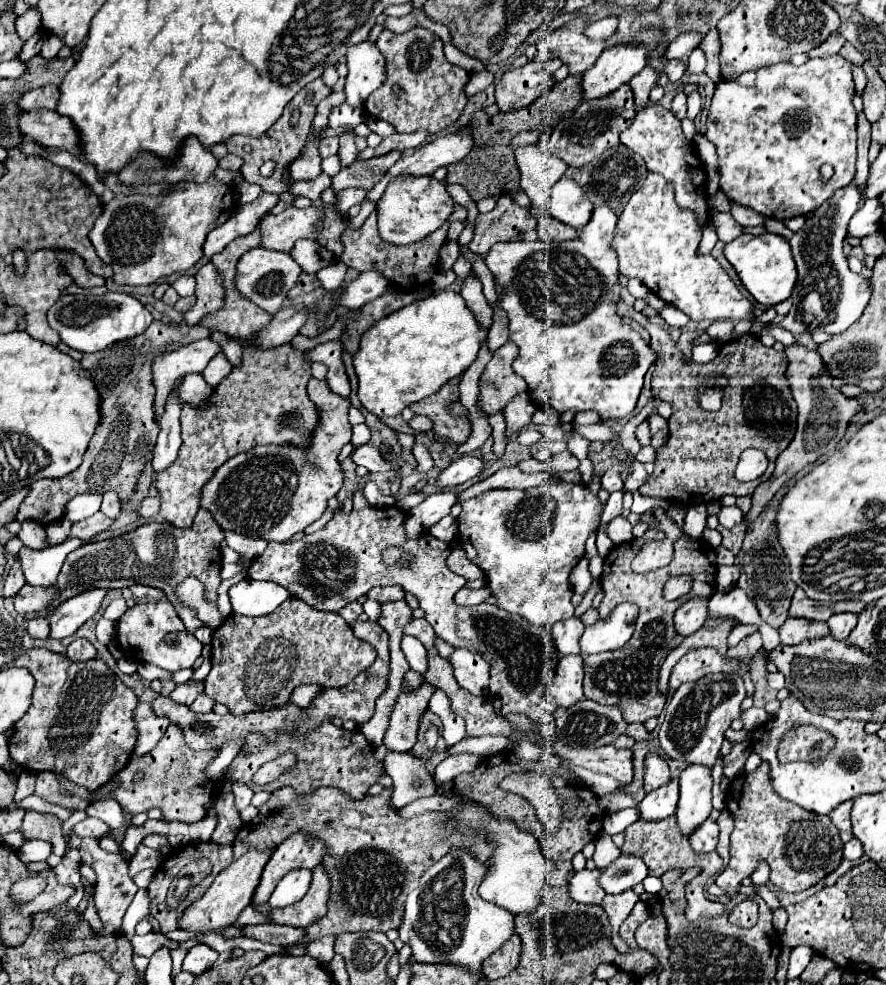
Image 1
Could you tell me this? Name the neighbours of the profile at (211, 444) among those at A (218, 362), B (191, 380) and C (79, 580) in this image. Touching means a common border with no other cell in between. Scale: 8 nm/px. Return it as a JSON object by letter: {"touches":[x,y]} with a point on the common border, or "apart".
{"A":{"touches":[224,378]},"B":{"touches":[199,405]},"C":{"touches":[181,527]}}

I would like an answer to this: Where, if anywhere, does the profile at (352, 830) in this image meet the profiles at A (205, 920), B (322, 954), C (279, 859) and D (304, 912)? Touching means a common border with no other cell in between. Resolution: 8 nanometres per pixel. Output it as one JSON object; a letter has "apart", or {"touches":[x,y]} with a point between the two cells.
{"A":{"touches":[253,848]},"B":{"touches":[322,936]},"C":{"touches":[307,836]},"D":{"touches":[328,896]}}

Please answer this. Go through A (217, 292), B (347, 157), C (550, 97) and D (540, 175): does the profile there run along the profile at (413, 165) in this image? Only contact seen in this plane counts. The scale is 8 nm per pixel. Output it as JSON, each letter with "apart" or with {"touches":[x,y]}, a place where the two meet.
{"A":"apart","B":"apart","C":{"touches":[469,148]},"D":"apart"}

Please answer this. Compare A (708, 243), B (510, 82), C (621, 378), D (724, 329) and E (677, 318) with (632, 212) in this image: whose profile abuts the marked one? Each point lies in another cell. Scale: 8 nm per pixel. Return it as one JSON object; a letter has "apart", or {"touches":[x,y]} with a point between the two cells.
{"A":{"touches":[699,243]},"B":"apart","C":{"touches":[612,248]},"D":{"touches":[724,319]},"E":{"touches":[678,309]}}

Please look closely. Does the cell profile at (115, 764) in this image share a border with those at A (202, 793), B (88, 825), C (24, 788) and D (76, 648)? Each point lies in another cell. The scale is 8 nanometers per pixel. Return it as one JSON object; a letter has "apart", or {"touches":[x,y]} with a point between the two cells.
{"A":{"touches":[124,766]},"B":"apart","C":{"touches":[29,771]},"D":{"touches":[78,661]}}

